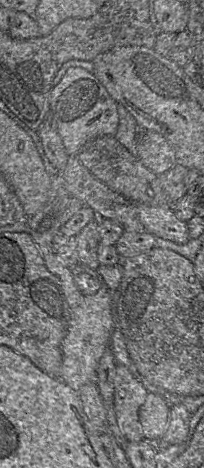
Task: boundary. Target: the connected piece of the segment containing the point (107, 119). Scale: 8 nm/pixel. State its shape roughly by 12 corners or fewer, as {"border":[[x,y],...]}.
{"border":[[68,69],[50,113],[69,157],[114,136],[118,103],[94,74]]}

